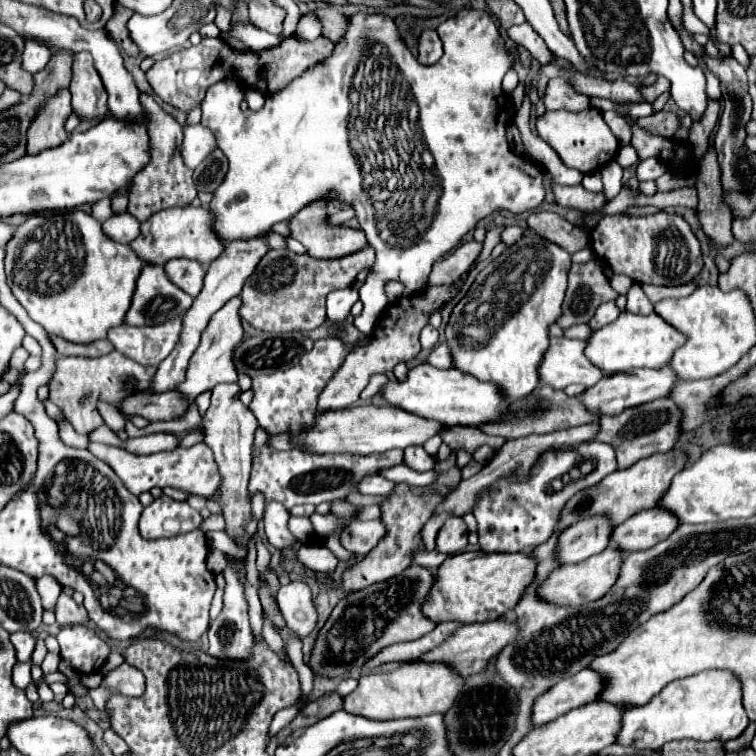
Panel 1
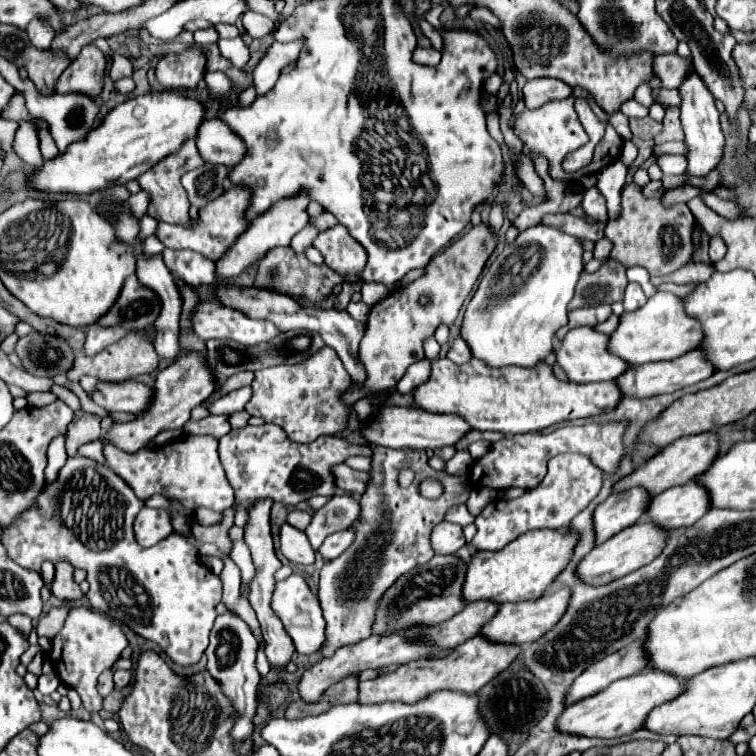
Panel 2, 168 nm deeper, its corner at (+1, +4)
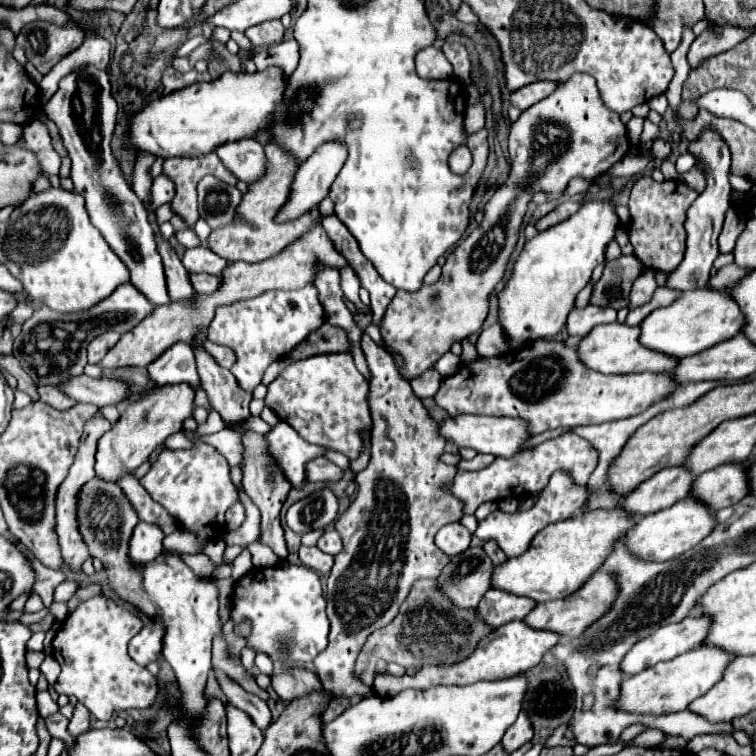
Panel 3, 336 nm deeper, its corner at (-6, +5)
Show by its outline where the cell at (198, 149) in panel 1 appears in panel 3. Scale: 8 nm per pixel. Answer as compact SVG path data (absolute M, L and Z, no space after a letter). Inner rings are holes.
M241 139L235 143L225 143L215 153L223 159L223 165L239 181L247 185L257 183L267 171L265 149L257 139Z

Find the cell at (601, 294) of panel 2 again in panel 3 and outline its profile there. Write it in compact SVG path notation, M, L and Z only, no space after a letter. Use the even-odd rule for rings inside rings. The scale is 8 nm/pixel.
M621 255L615 261L607 261L601 279L593 285L589 303L613 309L627 307L631 285L643 269L643 263L635 255Z

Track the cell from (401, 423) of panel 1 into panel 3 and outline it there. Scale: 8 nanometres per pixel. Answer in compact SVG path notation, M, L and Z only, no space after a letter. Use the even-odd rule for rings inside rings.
M459 415L441 423L445 439L453 439L459 447L471 447L479 453L491 453L495 457L513 457L521 453L523 445L531 439L525 419L511 417L485 417L485 415Z

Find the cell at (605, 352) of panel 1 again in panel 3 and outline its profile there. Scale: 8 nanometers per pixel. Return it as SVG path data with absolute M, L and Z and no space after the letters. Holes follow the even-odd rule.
M711 287L693 289L685 291L671 305L659 307L649 317L645 317L645 321L641 323L641 343L681 359L701 353L735 335L741 335L743 325L745 325L745 315L741 313L739 305L729 293L715 291Z

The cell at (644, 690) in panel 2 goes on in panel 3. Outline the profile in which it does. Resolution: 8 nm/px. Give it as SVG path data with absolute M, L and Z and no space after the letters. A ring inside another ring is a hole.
M701 645L683 655L677 655L675 659L657 663L655 667L649 667L623 681L619 709L635 711L635 713L651 713L651 715L683 711L689 707L691 701L705 695L715 683L719 683L723 679L723 673L733 659L735 659L735 655L731 655L719 647Z

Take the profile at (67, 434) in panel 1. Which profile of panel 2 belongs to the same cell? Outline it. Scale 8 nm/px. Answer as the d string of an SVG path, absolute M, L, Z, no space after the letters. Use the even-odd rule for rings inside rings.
M92 440L88 444L82 444L78 448L78 454L86 456L86 458L96 458L98 462L104 462L104 456L102 456L102 442L100 440Z

